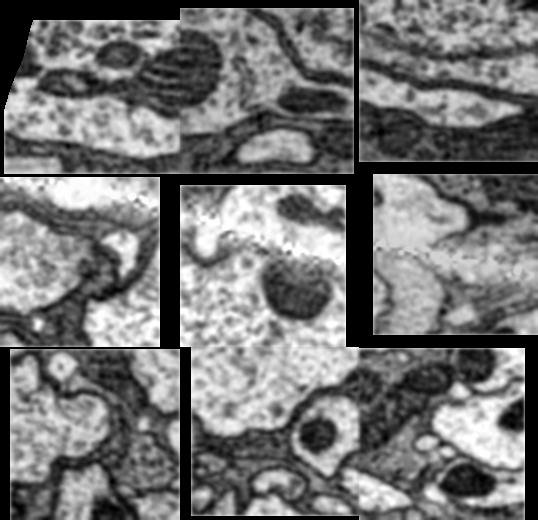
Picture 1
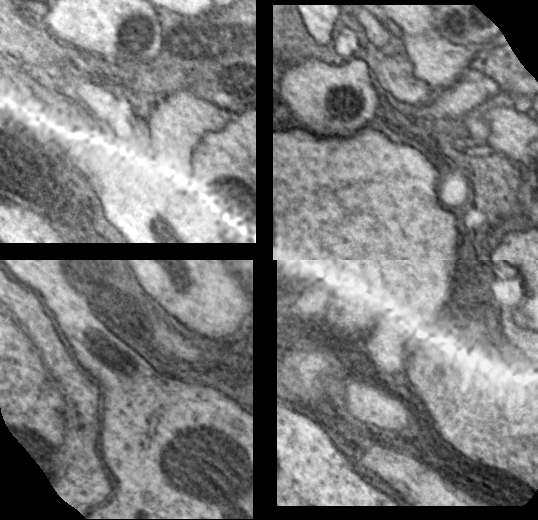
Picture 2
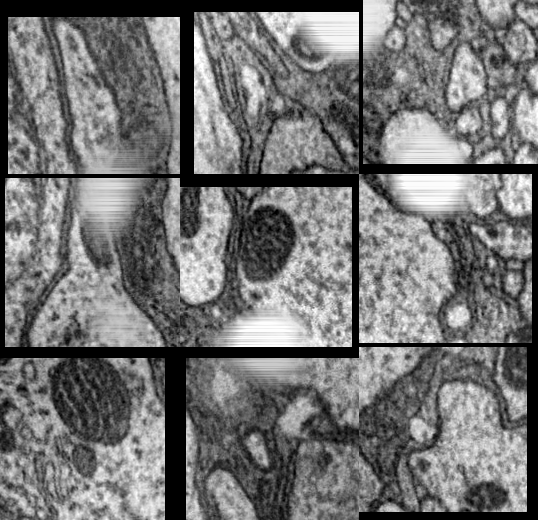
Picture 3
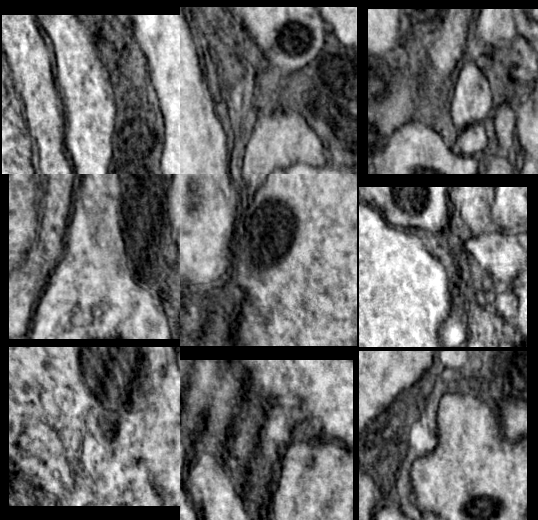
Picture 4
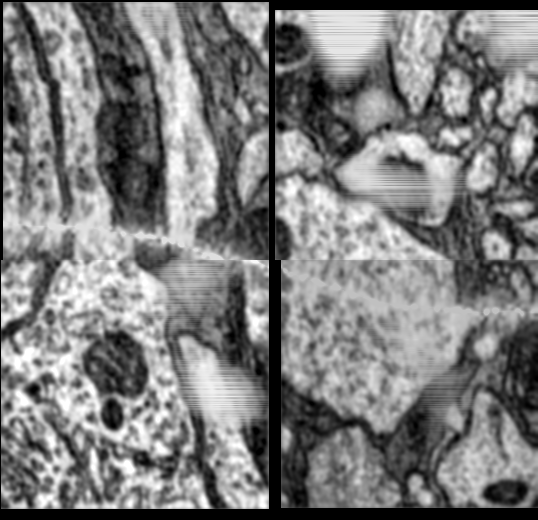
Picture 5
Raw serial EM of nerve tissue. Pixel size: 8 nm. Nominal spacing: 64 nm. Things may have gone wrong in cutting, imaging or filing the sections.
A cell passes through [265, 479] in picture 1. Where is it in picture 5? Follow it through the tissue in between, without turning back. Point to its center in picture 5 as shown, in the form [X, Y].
[482, 177]

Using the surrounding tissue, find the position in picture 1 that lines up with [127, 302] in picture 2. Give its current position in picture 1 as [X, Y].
[340, 153]

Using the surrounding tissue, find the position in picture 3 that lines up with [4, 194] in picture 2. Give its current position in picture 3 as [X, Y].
[98, 80]

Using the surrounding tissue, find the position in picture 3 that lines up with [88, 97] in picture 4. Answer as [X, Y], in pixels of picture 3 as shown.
[95, 100]

